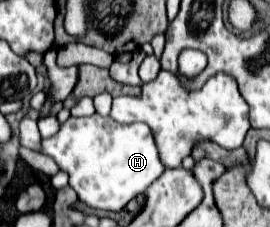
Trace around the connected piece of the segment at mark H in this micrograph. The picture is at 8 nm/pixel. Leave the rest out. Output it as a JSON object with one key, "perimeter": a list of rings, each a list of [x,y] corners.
{"perimeter":[[[98,113],[92,117],[68,117],[56,137],[42,139],[42,153],[50,155],[60,165],[60,169],[70,175],[70,187],[78,193],[80,201],[102,211],[122,211],[134,197],[146,193],[148,185],[152,185],[152,181],[156,181],[166,171],[148,125],[122,125],[112,117],[102,117]]]}

